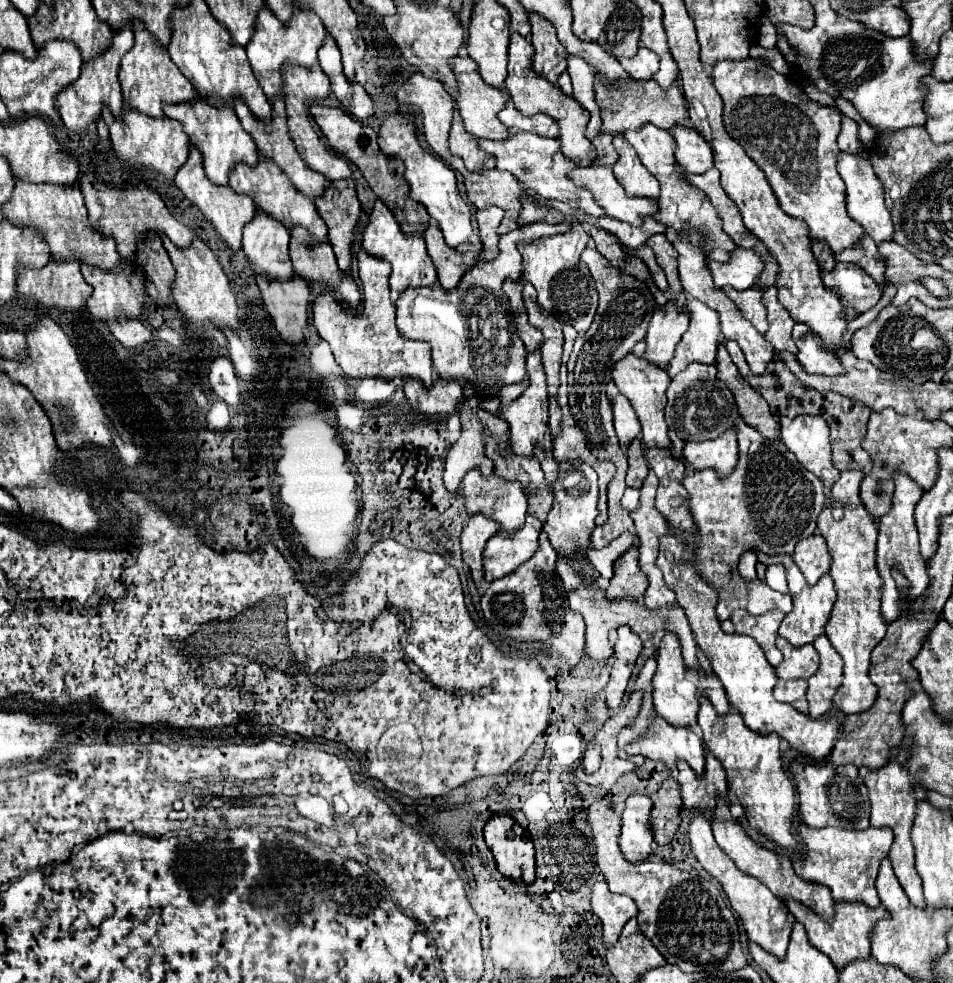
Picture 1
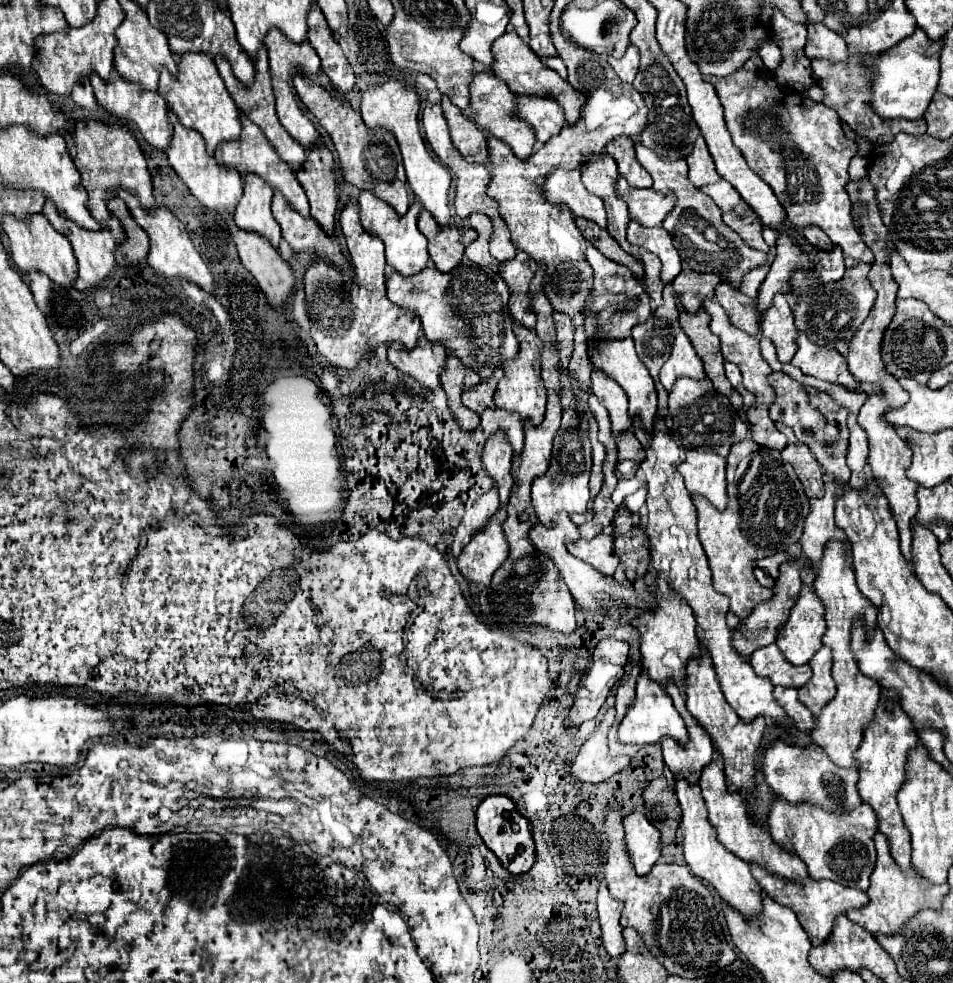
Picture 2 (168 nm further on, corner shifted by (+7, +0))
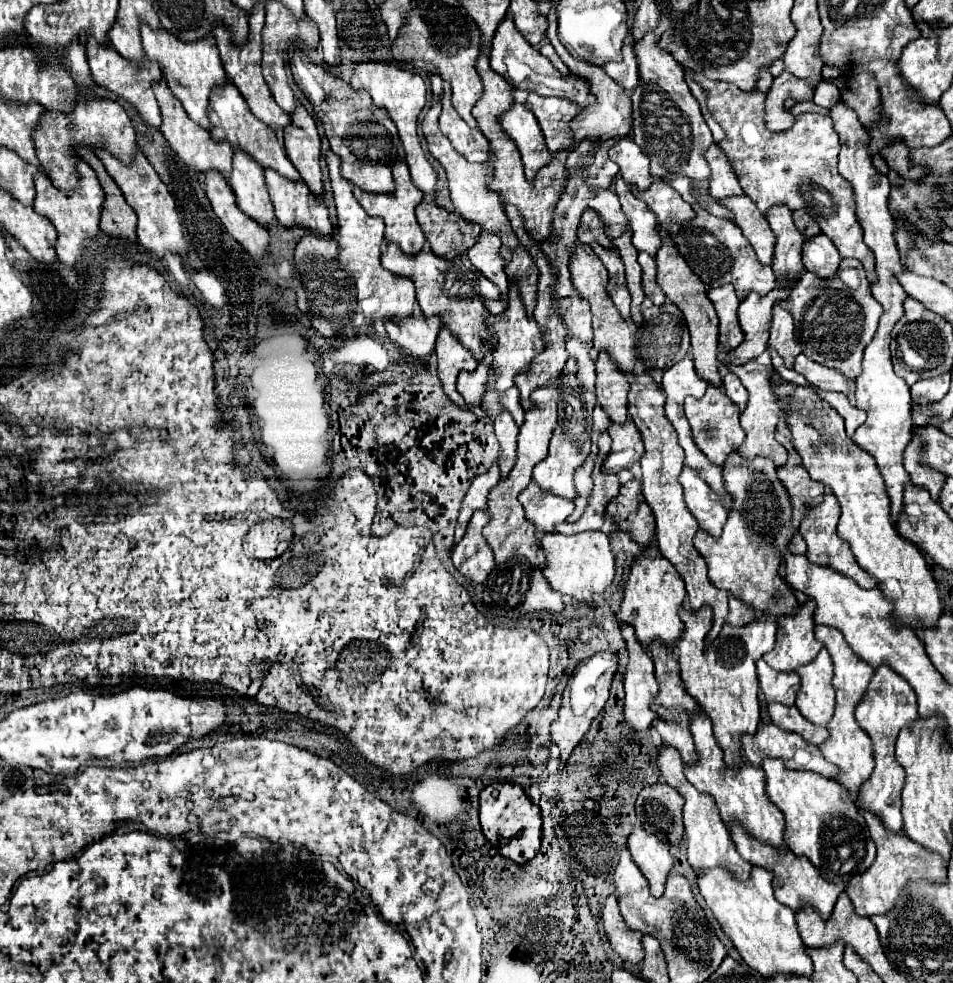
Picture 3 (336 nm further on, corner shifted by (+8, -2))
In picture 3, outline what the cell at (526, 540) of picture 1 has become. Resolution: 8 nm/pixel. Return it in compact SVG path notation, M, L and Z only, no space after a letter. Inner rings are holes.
M477 510L467 526L465 536L455 544L451 552L451 560L455 568L473 582L485 582L489 572L495 566L491 548L487 546L487 542L483 542L483 536L481 536L481 530L487 518L489 516L485 510Z

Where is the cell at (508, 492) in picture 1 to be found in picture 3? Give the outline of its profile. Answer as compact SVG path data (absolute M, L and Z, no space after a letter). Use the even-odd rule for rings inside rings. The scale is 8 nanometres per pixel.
M503 410L499 418L495 418L495 434L501 446L501 458L497 462L501 468L501 476L505 478L511 472L517 458L515 454L517 454L517 434L519 434L519 426L513 422L507 410Z

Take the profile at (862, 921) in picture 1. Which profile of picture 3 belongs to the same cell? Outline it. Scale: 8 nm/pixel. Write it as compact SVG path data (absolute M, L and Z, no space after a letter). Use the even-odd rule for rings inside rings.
M733 824L731 826L731 838L739 850L739 854L753 866L763 866L767 870L771 870L775 874L773 878L773 888L775 888L775 898L789 906L791 910L797 910L801 904L813 904L823 918L829 918L829 914L833 912L835 900L837 896L845 890L845 886L827 882L825 878L821 878L821 874L817 874L817 868L803 856L795 856L789 848L785 850L777 850L775 846L769 846L765 842L759 842L759 838L751 838L751 834L747 834L741 826Z

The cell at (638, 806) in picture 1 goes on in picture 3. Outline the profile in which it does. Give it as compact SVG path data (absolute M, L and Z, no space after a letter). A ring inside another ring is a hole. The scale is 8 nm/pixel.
M637 826L627 840L627 850L631 852L631 858L641 874L649 880L651 894L659 898L665 890L665 880L671 874L675 862L669 854L667 842L659 842L655 836Z

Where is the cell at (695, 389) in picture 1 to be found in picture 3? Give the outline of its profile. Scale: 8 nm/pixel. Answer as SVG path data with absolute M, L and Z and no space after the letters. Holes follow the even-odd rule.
M709 386L705 396L701 400L695 398L687 398L685 402L685 416L691 424L693 430L693 440L699 446L699 450L713 462L713 464L723 464L727 460L727 456L731 452L735 452L743 440L745 440L745 432L739 426L739 406L735 402L731 402L727 398L727 394L723 390L719 390L717 386Z

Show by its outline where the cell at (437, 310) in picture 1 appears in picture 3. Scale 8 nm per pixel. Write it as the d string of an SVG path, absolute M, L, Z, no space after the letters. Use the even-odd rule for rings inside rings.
M389 242L381 254L381 262L383 262L383 268L391 270L393 274L411 278L415 284L417 302L419 302L423 314L439 316L443 326L451 328L451 332L461 340L461 344L467 346L475 354L477 360L481 360L479 358L481 342L491 340L485 322L495 320L487 314L483 300L497 300L499 290L491 282L487 282L487 278L483 278L483 274L475 272L473 264L469 262L469 258L465 254L455 256L455 258L439 258L431 250L427 250L427 252L421 250L419 254L413 256L413 254L401 252L399 246Z

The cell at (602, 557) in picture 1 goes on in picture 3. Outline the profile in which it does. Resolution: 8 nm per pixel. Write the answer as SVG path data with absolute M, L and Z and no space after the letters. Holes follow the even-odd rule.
M601 530L581 532L581 534L573 534L573 536L543 534L539 544L545 550L545 558L547 558L543 576L547 578L549 586L553 590L557 590L559 594L571 596L573 600L577 600L585 606L595 606L593 594L603 592L615 576L615 556L609 546L609 536Z

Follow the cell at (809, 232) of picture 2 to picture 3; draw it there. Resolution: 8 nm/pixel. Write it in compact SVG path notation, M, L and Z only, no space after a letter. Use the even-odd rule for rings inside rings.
M795 210L795 212L793 212L793 222L795 222L795 226L799 228L799 232L801 232L805 238L815 236L815 234L821 234L817 222L815 222L805 210Z

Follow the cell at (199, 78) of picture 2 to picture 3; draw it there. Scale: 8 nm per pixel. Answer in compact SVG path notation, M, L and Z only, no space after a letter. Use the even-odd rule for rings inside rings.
M147 24L141 26L141 38L143 38L143 48L149 60L157 62L169 82L171 92L181 100L183 108L187 110L189 118L209 130L209 118L207 118L207 102L209 102L209 92L213 86L219 86L225 82L225 70L221 66L219 58L219 48L215 44L213 34L207 34L195 42L183 42L175 34L159 28L151 30Z

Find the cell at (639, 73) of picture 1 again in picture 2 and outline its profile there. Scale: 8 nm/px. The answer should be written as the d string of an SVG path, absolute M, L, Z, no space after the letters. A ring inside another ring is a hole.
M628 46L624 58L608 58L610 66L614 68L614 72L620 76L620 80L624 82L634 82L636 78L636 72L638 72L638 64L640 64L640 58L638 58L638 52L636 52L636 46Z

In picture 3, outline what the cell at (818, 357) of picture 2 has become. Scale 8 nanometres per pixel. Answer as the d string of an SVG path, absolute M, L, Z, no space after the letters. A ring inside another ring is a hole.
M799 354L795 358L795 368L797 374L805 376L809 384L829 390L829 392L841 392L849 398L851 404L855 404L855 382L847 382L843 374L835 374L835 370L827 370L827 366L821 366L813 360L809 360L805 354Z

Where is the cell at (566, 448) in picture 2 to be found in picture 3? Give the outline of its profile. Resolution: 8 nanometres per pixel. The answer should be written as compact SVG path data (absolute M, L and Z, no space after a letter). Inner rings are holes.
M569 358L567 364L565 364L565 382L563 382L563 388L559 392L559 420L557 420L557 426L553 430L553 438L549 442L549 456L539 462L533 470L533 480L547 488L549 492L553 494L559 494L559 496L565 496L569 500L575 498L575 488L573 488L573 472L577 466L581 466L585 462L585 458L589 456L589 450L591 450L591 412L593 408L597 406L597 400L595 400L595 394L585 390L581 386L581 382L577 380L577 360L575 358Z

